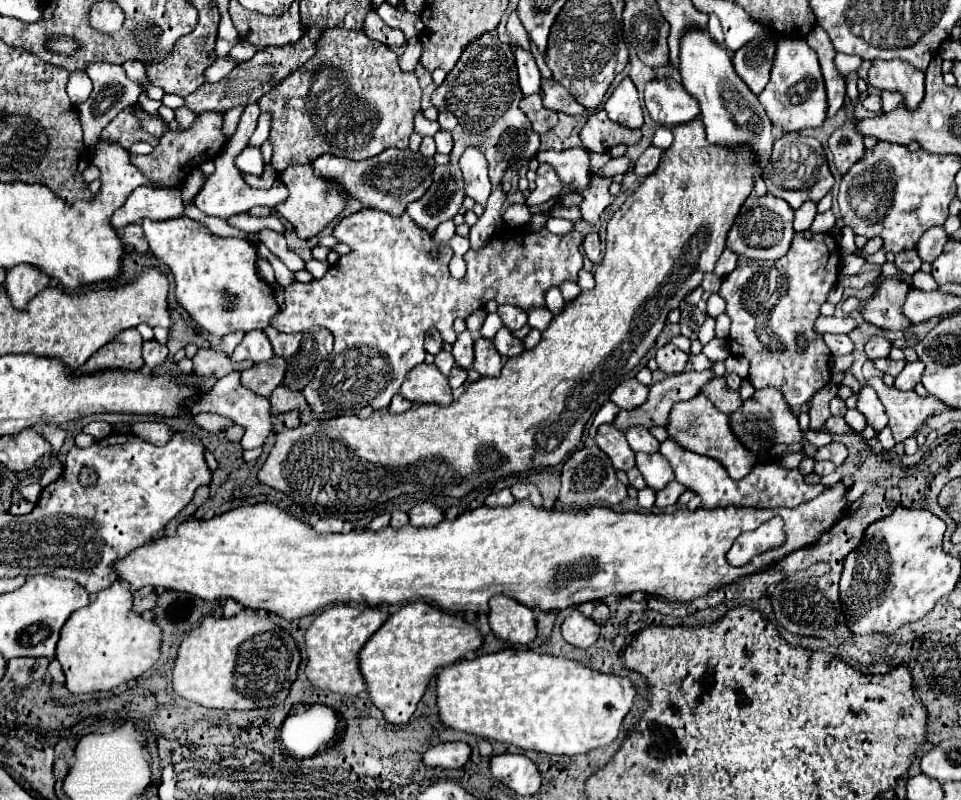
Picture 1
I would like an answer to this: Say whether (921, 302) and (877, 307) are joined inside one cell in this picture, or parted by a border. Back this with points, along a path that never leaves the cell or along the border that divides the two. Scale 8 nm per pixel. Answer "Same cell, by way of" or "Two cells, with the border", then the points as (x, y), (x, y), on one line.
Two cells, with the border (912, 287), (907, 293), (907, 298), (904, 300), (902, 308), (903, 315), (912, 324)

